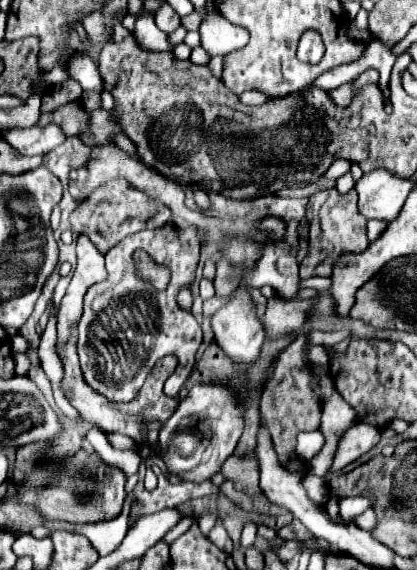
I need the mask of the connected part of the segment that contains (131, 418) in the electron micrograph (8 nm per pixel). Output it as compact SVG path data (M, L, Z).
M72 339L70 345L64 349L64 353L60 355L60 359L64 361L64 383L66 383L66 393L68 393L68 397L70 397L70 403L72 403L72 405L78 409L78 413L84 415L88 421L94 421L94 423L102 425L102 427L108 429L108 431L124 433L124 435L130 435L130 437L134 437L136 441L140 441L140 425L142 425L142 423L144 423L144 425L148 425L150 421L160 421L160 423L164 423L164 421L174 413L174 409L176 409L176 405L178 405L178 399L166 397L164 391L162 391L162 387L160 387L160 383L164 383L164 381L170 377L172 369L176 367L176 357L174 357L174 355L166 355L166 357L162 357L162 359L154 365L154 369L148 373L146 383L144 383L144 387L140 389L138 397L132 399L130 403L112 403L112 401L106 401L104 395L96 393L96 391L84 381L84 377L80 375L82 371L80 371L80 363L78 363L74 339Z

